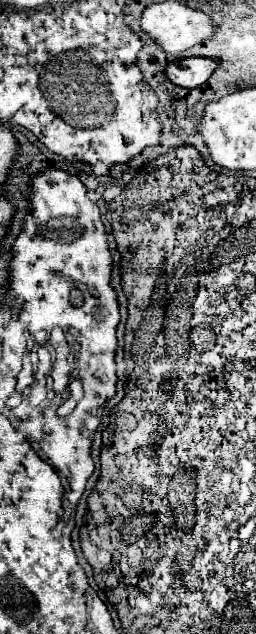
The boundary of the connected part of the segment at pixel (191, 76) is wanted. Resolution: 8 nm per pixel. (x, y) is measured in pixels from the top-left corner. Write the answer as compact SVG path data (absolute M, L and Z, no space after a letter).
M180 58L180 60L170 62L164 74L176 86L198 88L212 76L216 64L218 62L212 58Z

